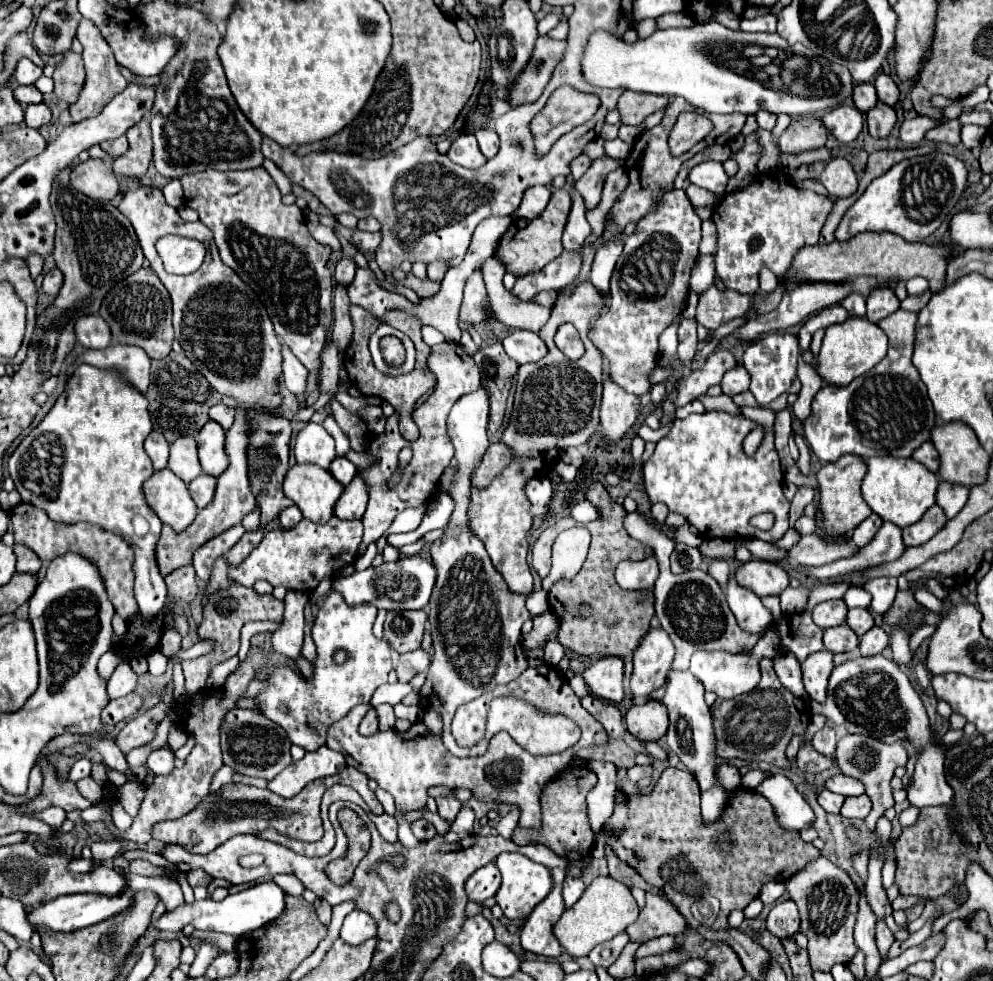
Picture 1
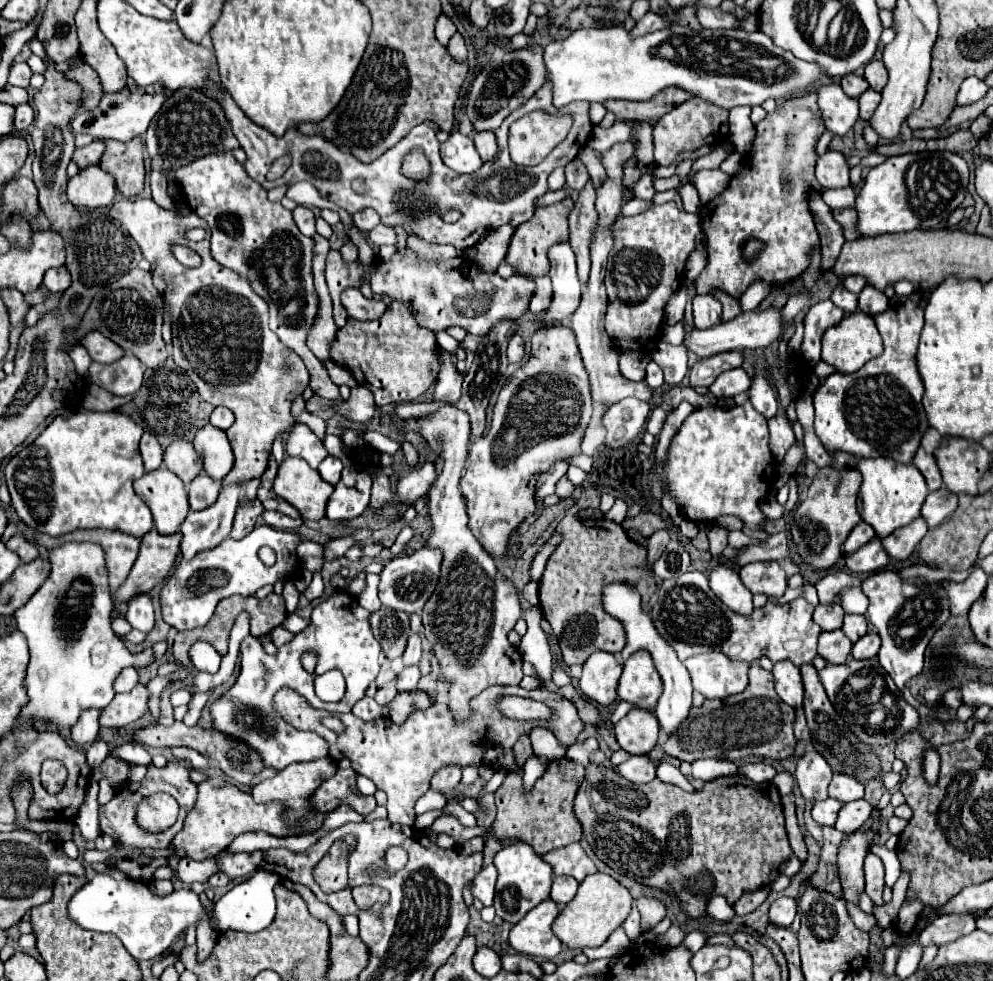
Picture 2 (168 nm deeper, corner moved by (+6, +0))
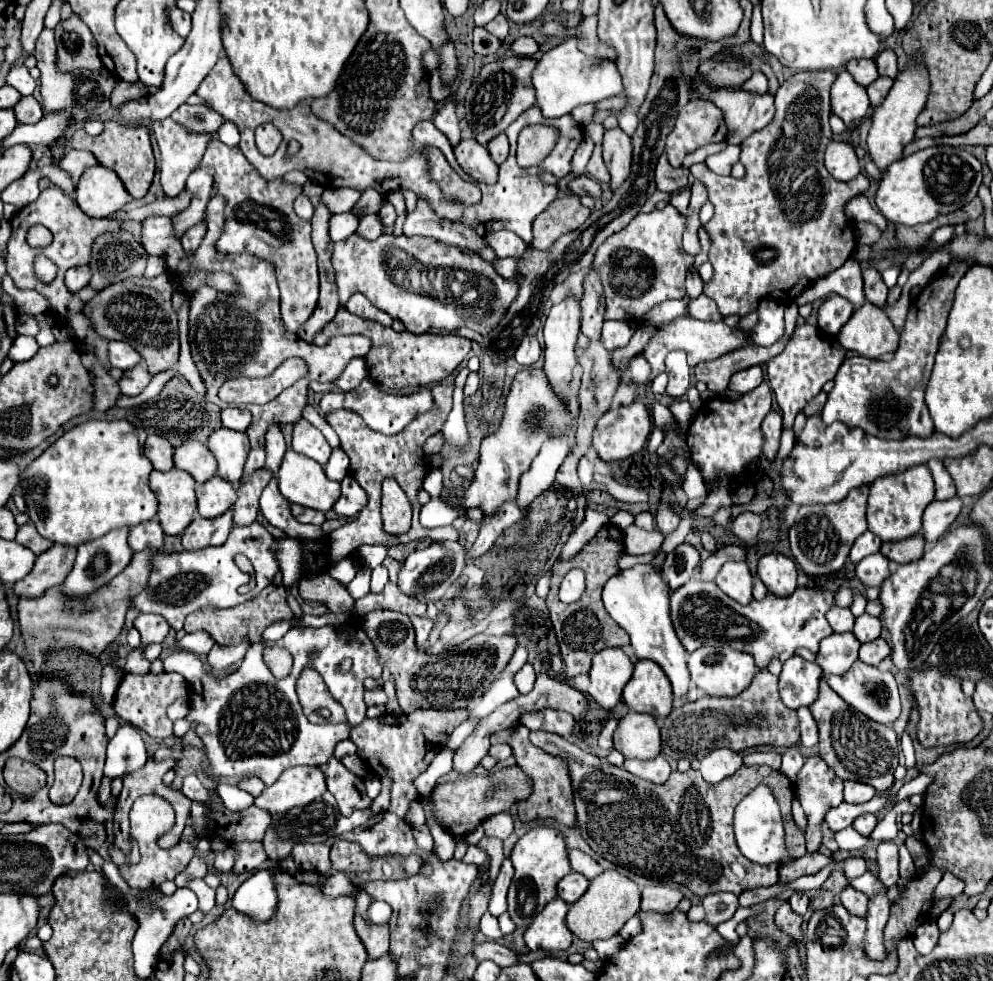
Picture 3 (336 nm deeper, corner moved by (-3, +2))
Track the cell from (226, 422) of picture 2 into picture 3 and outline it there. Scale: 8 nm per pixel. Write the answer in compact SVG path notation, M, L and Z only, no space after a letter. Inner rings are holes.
M225 408L221 412L221 420L223 420L225 428L243 432L243 430L247 430L247 426L251 422L251 412L249 410L241 410L241 408Z

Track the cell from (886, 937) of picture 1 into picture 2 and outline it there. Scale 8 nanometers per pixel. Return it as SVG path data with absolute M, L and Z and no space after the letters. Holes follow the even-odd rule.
M846 902L846 908L848 908L848 912L850 912L850 918L852 918L852 922L860 928L860 930L864 930L864 932L870 932L870 928L874 928L876 926L876 918L872 916L872 914L866 914L866 912L862 912L856 904L850 904L850 902Z

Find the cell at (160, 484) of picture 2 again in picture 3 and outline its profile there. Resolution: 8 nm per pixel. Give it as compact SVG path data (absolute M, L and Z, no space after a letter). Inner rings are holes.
M171 468L169 472L153 470L149 486L159 500L157 518L165 534L181 534L197 514L193 476L179 468Z

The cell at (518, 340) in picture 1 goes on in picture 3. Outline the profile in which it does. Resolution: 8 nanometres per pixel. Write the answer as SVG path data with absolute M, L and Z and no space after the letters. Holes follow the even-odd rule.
M525 336L515 350L515 360L521 366L533 366L541 356L541 344L537 336Z

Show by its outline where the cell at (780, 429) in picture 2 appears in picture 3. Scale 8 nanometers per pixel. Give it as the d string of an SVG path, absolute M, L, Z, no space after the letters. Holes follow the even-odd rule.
M803 324L795 330L785 350L767 362L767 378L775 394L775 400L779 404L779 410L783 414L783 428L793 428L793 420L803 410L805 402L815 398L827 380L835 378L843 360L845 360L845 350L839 348L837 338L823 338L817 326L811 324Z

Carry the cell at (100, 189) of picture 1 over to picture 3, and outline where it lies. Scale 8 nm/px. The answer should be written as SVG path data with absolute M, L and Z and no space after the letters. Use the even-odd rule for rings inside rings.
M95 166L79 178L75 200L87 216L107 218L109 214L121 210L131 196L113 170Z

